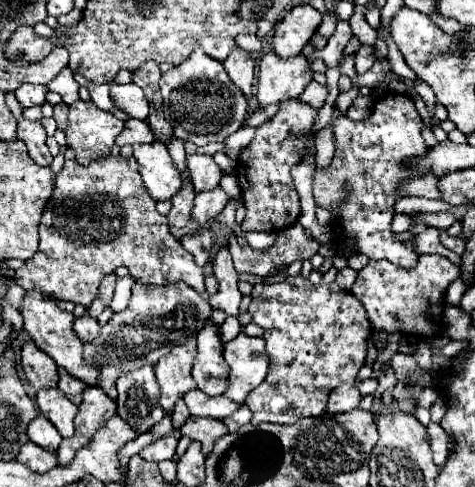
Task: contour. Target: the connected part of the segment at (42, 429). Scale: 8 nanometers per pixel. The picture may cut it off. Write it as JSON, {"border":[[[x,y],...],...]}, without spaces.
{"border":[[[36,415],[36,419],[32,419],[32,423],[28,425],[28,439],[40,447],[44,447],[46,451],[56,451],[62,437],[56,431],[56,427],[44,417],[44,415]]]}

